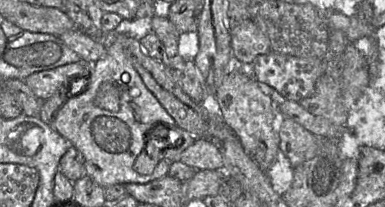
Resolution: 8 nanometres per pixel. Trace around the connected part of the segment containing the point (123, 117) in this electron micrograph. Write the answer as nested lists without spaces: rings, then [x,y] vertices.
[[[111,38],[107,43],[106,55],[91,65],[89,78],[77,78],[73,82],[77,88],[78,86],[80,89],[85,87],[85,91],[79,96],[69,97],[56,112],[51,125],[82,154],[86,176],[106,188],[115,184],[146,184],[168,175],[169,167],[173,162],[167,159],[158,162],[151,174],[141,175],[133,168],[136,158],[145,149],[147,133],[152,131],[156,124],[178,125],[145,86],[140,75],[126,57],[120,42],[115,42]]]

